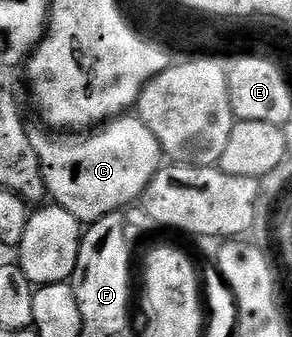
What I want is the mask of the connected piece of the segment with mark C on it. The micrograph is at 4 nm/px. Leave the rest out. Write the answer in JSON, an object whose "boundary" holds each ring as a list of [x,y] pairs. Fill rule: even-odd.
{"boundary":[[[138,116],[113,118],[86,132],[51,133],[46,129],[43,130],[31,134],[31,143],[43,166],[43,180],[47,184],[47,194],[55,197],[52,199],[58,205],[64,206],[80,224],[101,220],[101,216],[122,211],[136,200],[142,199],[147,185],[165,162],[165,155],[159,142]]]}

